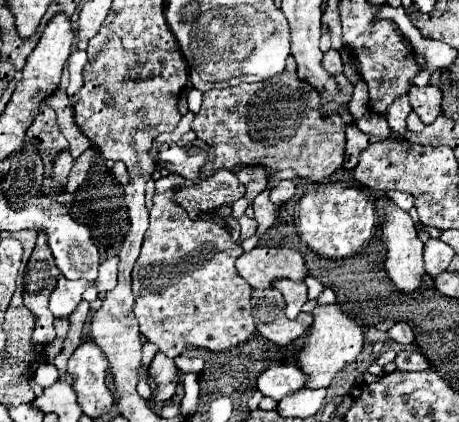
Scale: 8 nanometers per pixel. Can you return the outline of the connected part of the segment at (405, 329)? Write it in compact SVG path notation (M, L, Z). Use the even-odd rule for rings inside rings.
M399 321L399 323L395 323L387 333L389 333L389 337L391 337L393 341L397 341L397 343L403 343L403 345L413 343L413 329L411 329L409 323Z

